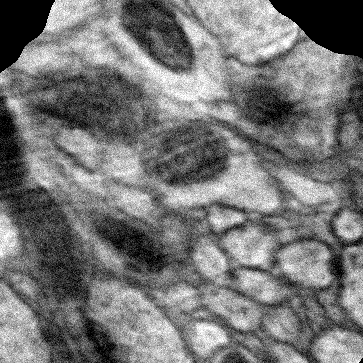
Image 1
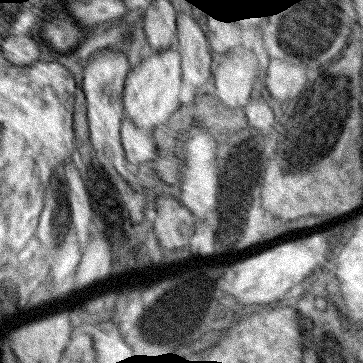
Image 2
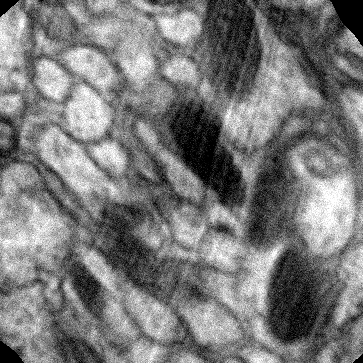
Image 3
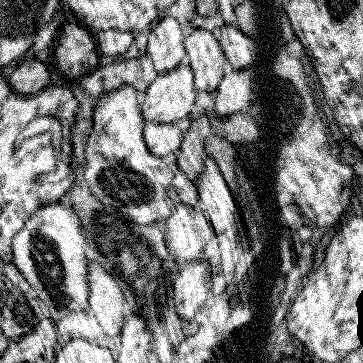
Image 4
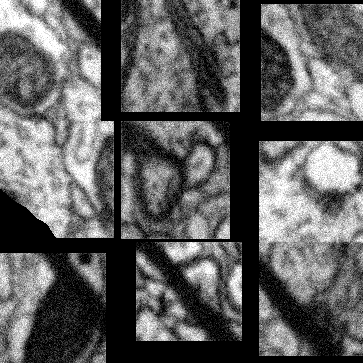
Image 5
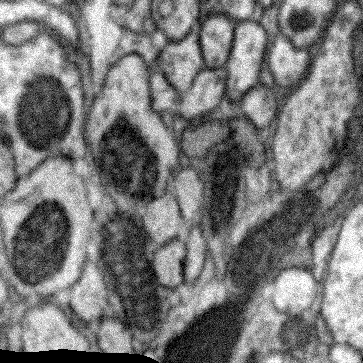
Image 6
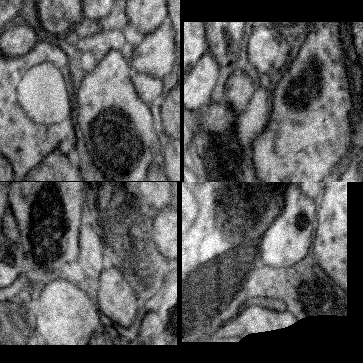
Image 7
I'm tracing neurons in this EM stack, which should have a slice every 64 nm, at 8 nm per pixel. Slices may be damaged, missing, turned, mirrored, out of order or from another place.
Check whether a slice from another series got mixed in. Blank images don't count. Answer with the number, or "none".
none

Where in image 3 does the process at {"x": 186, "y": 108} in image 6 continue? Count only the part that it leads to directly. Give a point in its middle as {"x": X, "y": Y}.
{"x": 134, "y": 54}

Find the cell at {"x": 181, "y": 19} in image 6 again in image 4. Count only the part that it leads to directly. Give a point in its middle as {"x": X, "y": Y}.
{"x": 166, "y": 42}

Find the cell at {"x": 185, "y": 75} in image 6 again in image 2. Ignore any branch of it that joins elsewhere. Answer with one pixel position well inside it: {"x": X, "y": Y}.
{"x": 151, "y": 93}

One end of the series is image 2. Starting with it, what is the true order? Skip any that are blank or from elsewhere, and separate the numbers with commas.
2, 3, 4, 7, 5, 1, 6

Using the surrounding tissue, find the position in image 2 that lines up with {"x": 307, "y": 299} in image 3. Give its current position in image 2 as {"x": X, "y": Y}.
{"x": 196, "y": 321}

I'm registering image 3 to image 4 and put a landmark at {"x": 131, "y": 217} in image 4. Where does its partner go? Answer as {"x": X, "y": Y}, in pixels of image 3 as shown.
{"x": 149, "y": 247}

